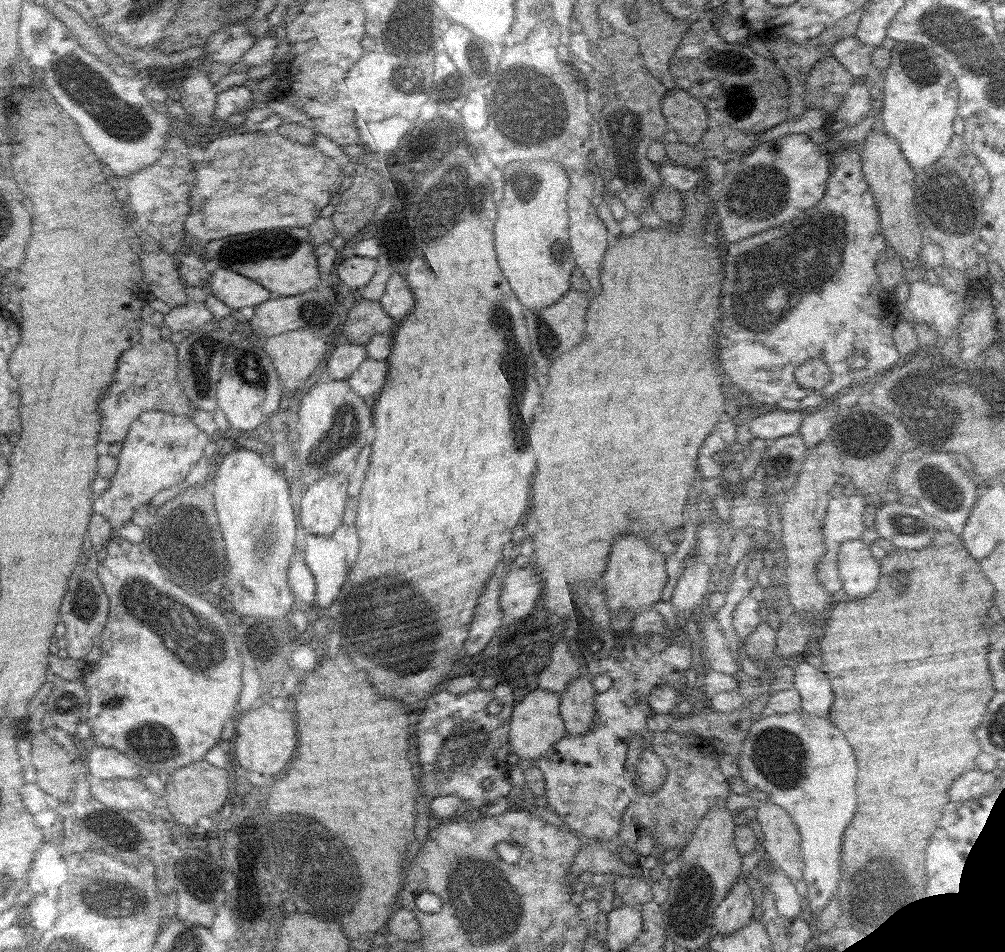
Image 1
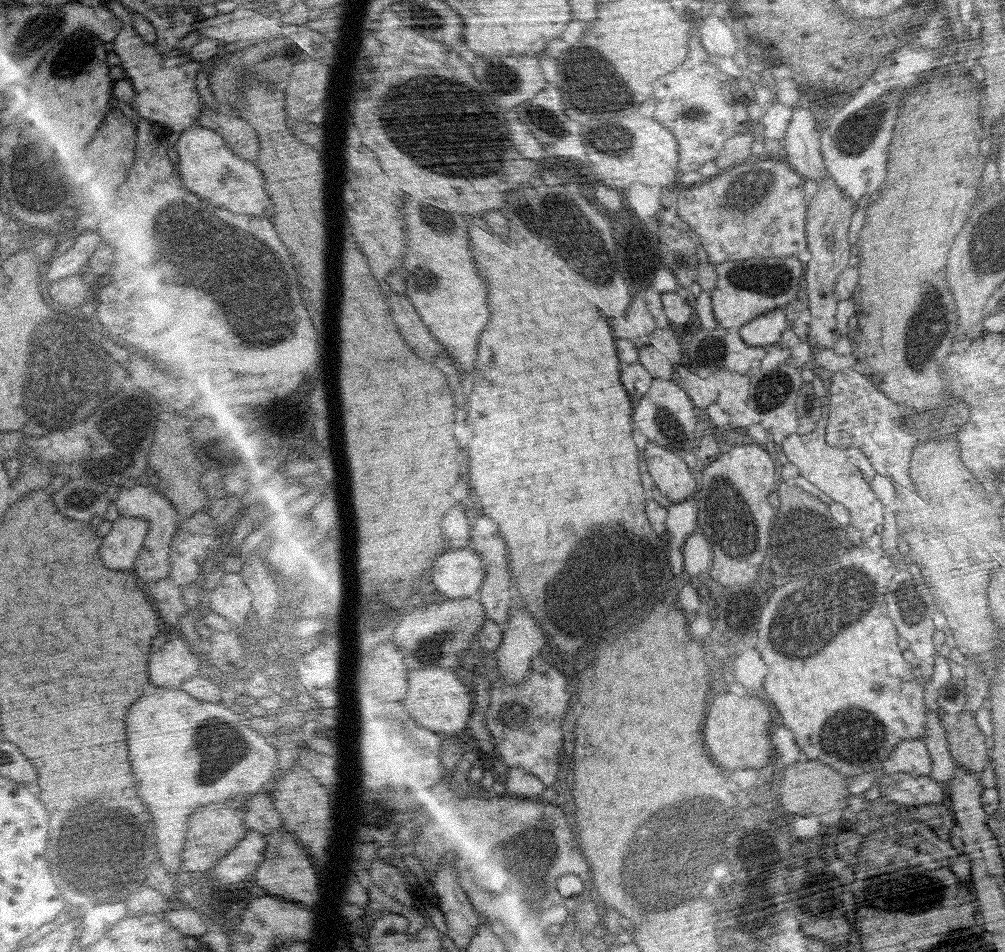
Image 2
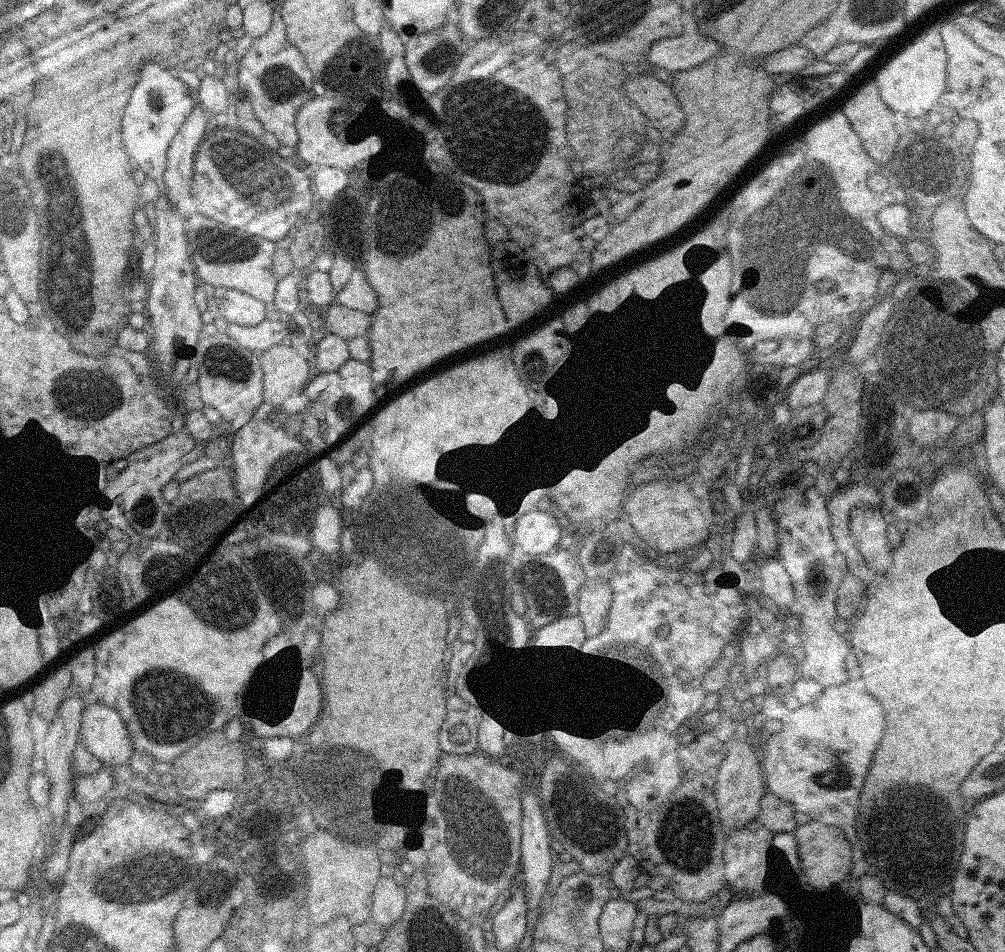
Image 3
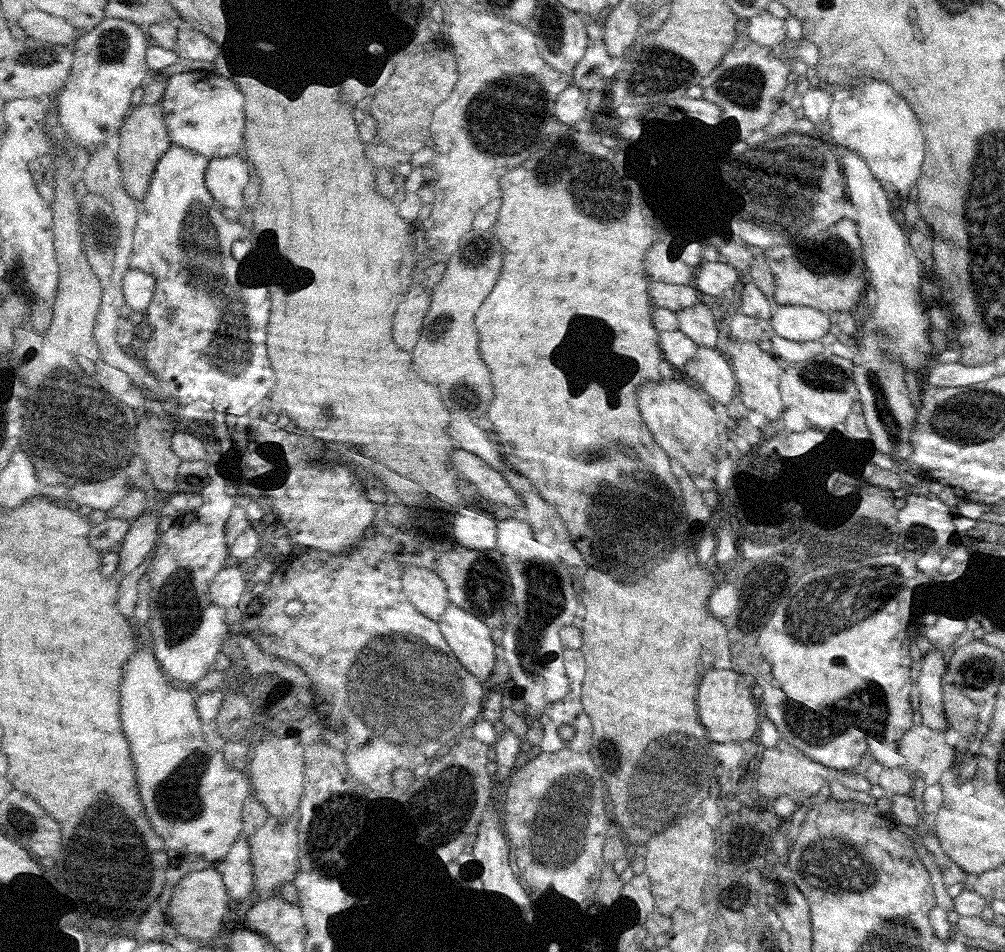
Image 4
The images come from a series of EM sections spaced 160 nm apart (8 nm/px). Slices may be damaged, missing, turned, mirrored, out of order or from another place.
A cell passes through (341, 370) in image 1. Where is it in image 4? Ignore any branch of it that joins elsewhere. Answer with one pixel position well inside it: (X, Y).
(697, 324)

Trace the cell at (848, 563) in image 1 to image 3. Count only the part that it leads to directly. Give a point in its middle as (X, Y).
(867, 529)

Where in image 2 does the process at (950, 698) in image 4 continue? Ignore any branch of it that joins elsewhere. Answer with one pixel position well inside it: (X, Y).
(967, 743)

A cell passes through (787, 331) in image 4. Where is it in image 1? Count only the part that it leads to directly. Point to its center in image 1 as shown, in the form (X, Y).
(239, 292)

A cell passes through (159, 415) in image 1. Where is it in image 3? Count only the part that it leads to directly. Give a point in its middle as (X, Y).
(146, 509)

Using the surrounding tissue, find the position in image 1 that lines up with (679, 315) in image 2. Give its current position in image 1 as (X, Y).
(346, 280)

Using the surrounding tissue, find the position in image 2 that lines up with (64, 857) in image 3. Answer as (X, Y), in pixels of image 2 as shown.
(969, 864)

